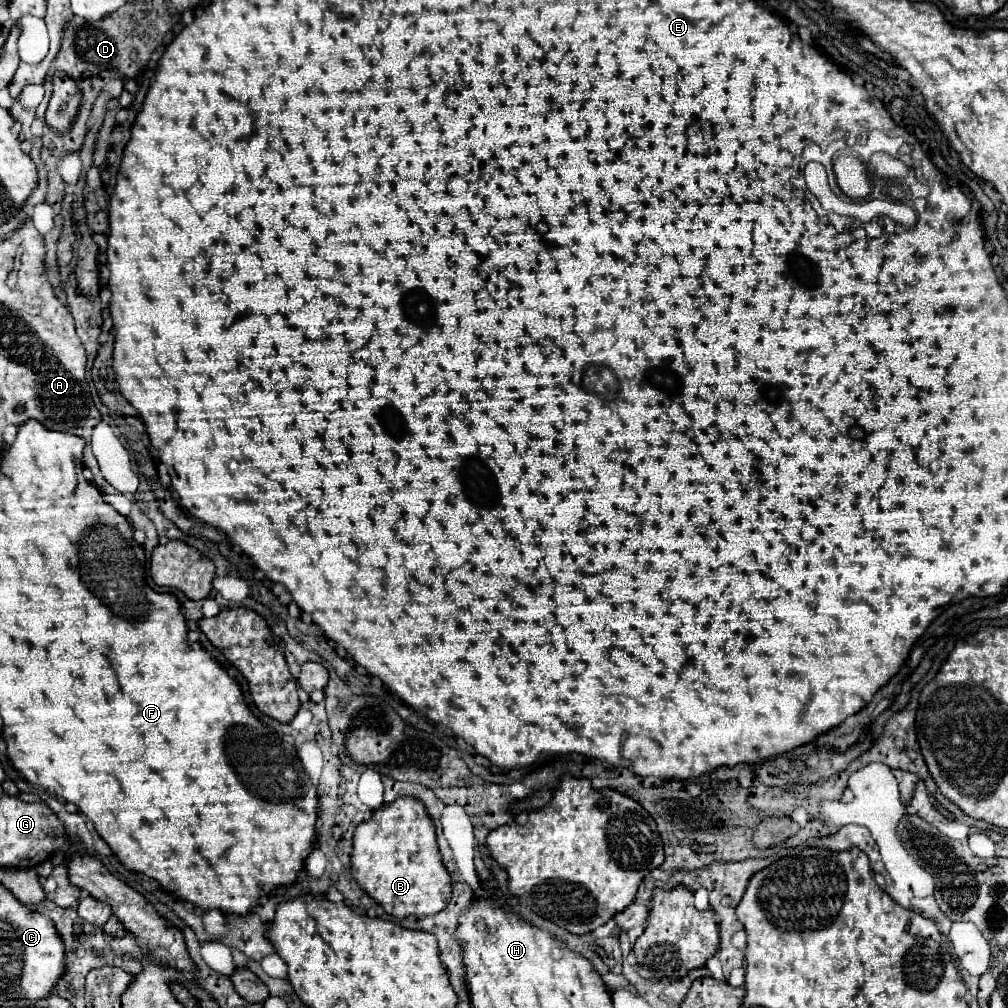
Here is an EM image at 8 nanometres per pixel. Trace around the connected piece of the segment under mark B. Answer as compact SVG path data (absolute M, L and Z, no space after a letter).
M399 797L393 803L373 811L369 821L357 825L353 833L351 869L353 879L369 893L369 897L373 897L389 915L395 915L397 919L405 919L409 915L435 915L443 911L451 899L451 877L439 855L435 823L419 799Z

